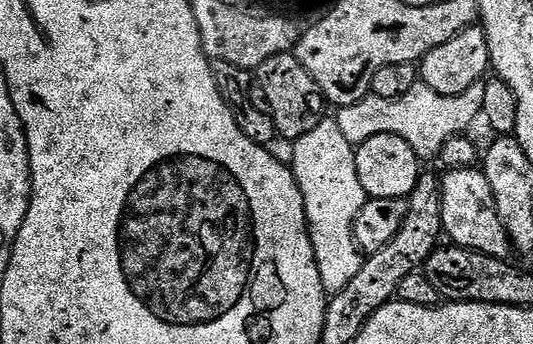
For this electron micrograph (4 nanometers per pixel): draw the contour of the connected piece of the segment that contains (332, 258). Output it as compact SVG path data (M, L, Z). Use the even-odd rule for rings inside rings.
M336 119L321 120L310 132L303 133L294 142L291 167L293 169L293 177L297 180L299 190L303 194L305 220L309 223L309 237L313 243L323 286L326 293L329 294L342 292L347 286L347 282L351 282L351 278L355 278L357 273L359 249L353 243L353 223L359 214L359 210L363 210L367 199L363 190L363 182L359 182L354 141L343 138L343 130L339 130Z

